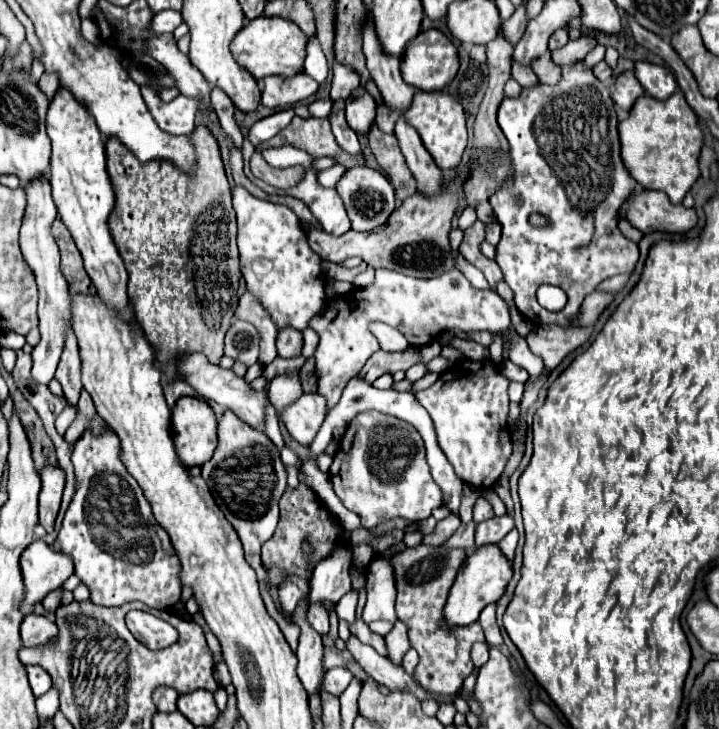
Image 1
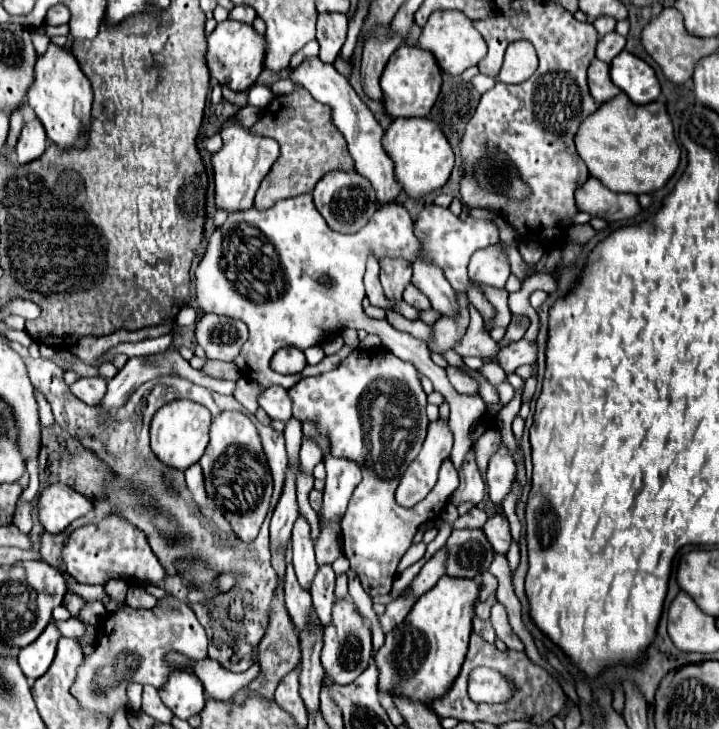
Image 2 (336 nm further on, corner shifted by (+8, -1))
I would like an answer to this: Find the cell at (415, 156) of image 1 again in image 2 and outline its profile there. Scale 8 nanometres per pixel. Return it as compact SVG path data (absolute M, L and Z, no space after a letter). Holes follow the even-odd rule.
M418 255L418 259L412 263L412 269L414 269L412 285L416 285L430 299L432 309L442 317L456 317L458 315L456 291L450 287L444 273L436 265L426 263L422 255Z

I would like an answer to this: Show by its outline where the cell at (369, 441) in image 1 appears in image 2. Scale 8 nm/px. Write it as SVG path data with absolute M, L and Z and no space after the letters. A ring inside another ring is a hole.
M358 349L336 369L306 377L288 393L294 417L300 423L316 423L320 433L330 441L330 453L352 459L362 469L362 483L354 489L342 519L344 555L350 559L350 567L358 573L368 595L386 595L392 589L398 561L412 545L418 527L438 517L440 507L444 509L458 487L458 471L448 458L443 461L438 481L424 501L406 509L394 499L400 477L418 455L428 429L426 393L420 385L420 373L410 361L402 361L384 349Z

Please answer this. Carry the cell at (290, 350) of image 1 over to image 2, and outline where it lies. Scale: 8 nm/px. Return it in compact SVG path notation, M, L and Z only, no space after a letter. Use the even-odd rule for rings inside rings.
M294 347L280 349L278 353L274 353L274 357L270 361L272 371L282 373L282 375L296 375L296 373L300 373L304 369L304 365L306 365L304 353L294 349Z

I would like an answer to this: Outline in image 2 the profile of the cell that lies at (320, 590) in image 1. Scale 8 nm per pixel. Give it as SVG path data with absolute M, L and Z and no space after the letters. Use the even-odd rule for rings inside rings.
M326 457L324 465L326 465L326 487L324 487L322 517L330 521L346 513L350 495L354 487L362 481L362 471L350 459Z

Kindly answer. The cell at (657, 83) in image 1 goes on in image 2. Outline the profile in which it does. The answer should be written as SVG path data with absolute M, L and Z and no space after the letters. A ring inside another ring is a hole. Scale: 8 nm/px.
M622 51L612 59L610 79L636 105L652 103L660 95L660 83L656 79L654 69L628 51Z

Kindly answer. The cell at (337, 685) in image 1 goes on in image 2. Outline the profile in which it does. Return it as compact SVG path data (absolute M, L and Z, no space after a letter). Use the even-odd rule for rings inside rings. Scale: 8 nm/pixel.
M336 599L332 607L332 621L324 627L324 649L322 665L328 677L338 685L352 683L362 671L368 669L372 659L372 635L364 617L358 613L356 605L348 599Z

